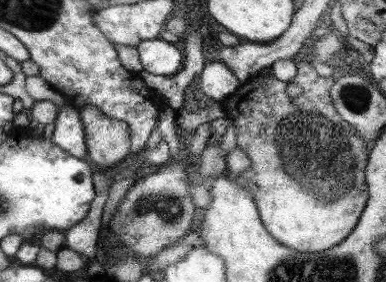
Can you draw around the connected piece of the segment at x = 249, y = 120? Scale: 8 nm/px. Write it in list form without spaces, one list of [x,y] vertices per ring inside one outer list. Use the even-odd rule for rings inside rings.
[[[299,61],[296,63],[296,74],[292,79],[301,92],[291,98],[285,93],[285,87],[287,87],[288,82],[279,81],[275,79],[271,72],[260,71],[255,77],[251,77],[247,83],[241,83],[238,85],[237,89],[231,93],[231,95],[225,97],[221,101],[221,106],[223,107],[224,114],[229,121],[233,121],[235,128],[237,128],[237,135],[235,135],[235,142],[237,142],[236,147],[239,148],[245,155],[249,158],[249,169],[241,171],[237,177],[233,177],[233,182],[237,186],[241,186],[243,191],[247,190],[257,206],[257,213],[259,214],[259,219],[263,224],[263,228],[267,232],[271,233],[273,239],[277,239],[281,245],[285,247],[291,247],[295,251],[303,251],[303,253],[318,253],[319,251],[327,251],[329,247],[341,243],[351,233],[351,229],[355,227],[357,220],[363,207],[365,207],[365,202],[367,201],[368,193],[367,186],[364,180],[365,166],[367,165],[367,145],[355,133],[355,129],[351,128],[340,116],[337,115],[330,97],[330,87],[333,85],[333,78],[323,77],[315,73],[315,68],[311,67],[306,61]]]

